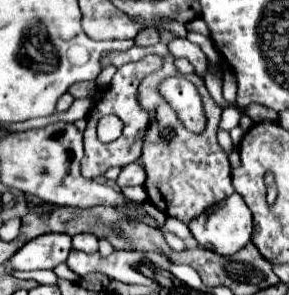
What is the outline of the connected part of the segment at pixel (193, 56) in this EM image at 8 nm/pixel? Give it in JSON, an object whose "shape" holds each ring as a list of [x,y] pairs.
{"shape":[[[173,38],[169,44],[167,44],[169,52],[173,56],[181,56],[181,58],[187,58],[193,66],[195,66],[195,74],[205,78],[205,72],[207,72],[207,58],[205,54],[201,52],[201,48],[193,42],[189,42],[187,38]]]}

